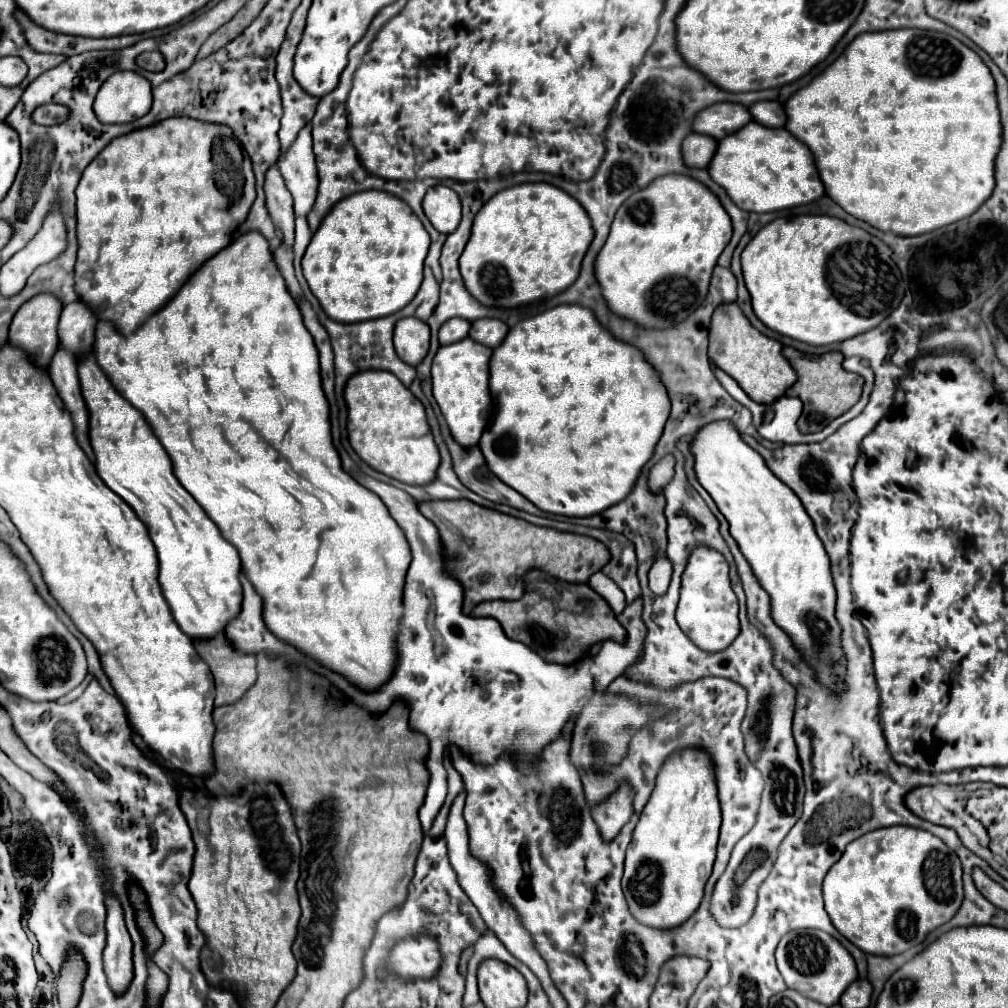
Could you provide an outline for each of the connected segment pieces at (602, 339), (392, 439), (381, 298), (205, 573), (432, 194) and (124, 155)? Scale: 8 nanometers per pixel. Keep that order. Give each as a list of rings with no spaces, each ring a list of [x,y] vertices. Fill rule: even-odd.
[[[561,304],[537,316],[517,322],[509,330],[509,336],[503,340],[503,344],[493,350],[489,366],[491,366],[489,388],[493,390],[493,398],[497,400],[497,414],[493,424],[483,432],[479,446],[493,474],[497,474],[507,486],[515,488],[525,498],[529,498],[543,512],[561,514],[561,516],[579,516],[579,518],[593,516],[593,514],[605,512],[607,508],[615,506],[617,502],[625,500],[625,496],[629,496],[629,492],[635,488],[641,468],[651,460],[671,412],[671,400],[667,394],[667,386],[661,380],[661,372],[647,362],[645,354],[639,348],[635,348],[633,344],[623,344],[623,340],[617,340],[607,328],[599,324],[599,320],[595,320],[589,308],[579,304]]]
[[[359,372],[349,378],[345,388],[345,400],[349,406],[349,442],[355,452],[375,470],[413,486],[425,486],[437,478],[441,464],[439,448],[431,434],[425,406],[403,386],[391,372]],[[381,414],[381,438],[377,434],[377,418]]]
[[[357,192],[337,202],[303,256],[303,276],[323,312],[337,322],[383,318],[405,308],[423,280],[429,234],[413,210],[385,192]]]
[[[89,356],[85,364],[79,364],[79,382],[81,382],[85,404],[89,408],[89,440],[95,452],[97,474],[147,524],[149,536],[159,556],[159,584],[161,584],[165,600],[171,606],[175,622],[193,640],[209,640],[221,632],[225,634],[227,624],[233,618],[237,618],[237,614],[241,612],[241,602],[243,602],[243,588],[239,582],[241,558],[239,558],[237,548],[221,536],[217,524],[205,514],[199,502],[175,478],[171,460],[165,448],[161,446],[161,442],[155,438],[149,424],[145,422],[143,414],[117,394],[117,390],[111,386],[107,376],[99,370],[93,356]]]
[[[437,184],[427,190],[423,198],[423,210],[431,224],[443,234],[451,234],[461,222],[459,196],[443,184]]]
[[[185,118],[163,120],[161,124],[155,124],[155,126],[149,126],[149,128],[135,130],[135,132],[129,132],[125,136],[119,136],[109,146],[105,146],[103,152],[99,152],[99,156],[85,168],[85,172],[81,176],[81,182],[75,190],[75,194],[77,194],[77,242],[79,242],[77,262],[75,262],[75,292],[79,294],[79,300],[91,308],[91,312],[97,316],[97,320],[111,322],[115,326],[115,330],[121,332],[123,336],[133,334],[141,324],[147,322],[149,316],[159,312],[209,258],[213,258],[217,252],[221,252],[223,248],[227,248],[231,244],[233,234],[245,222],[245,218],[249,214],[247,204],[251,206],[253,200],[255,200],[255,176],[253,176],[251,168],[245,168],[245,178],[243,178],[241,164],[251,164],[251,160],[247,156],[243,156],[243,150],[239,146],[239,142],[231,134],[231,128],[227,128],[227,130],[229,132],[225,132],[225,126],[201,124],[197,120],[185,120]]]

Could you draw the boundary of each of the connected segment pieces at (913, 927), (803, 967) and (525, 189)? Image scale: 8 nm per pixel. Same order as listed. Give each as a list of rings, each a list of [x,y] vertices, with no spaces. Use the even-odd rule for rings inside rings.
[[[911,826],[879,828],[863,834],[845,848],[841,860],[831,866],[823,880],[823,898],[833,926],[865,954],[901,954],[917,946],[917,942],[923,942],[931,930],[943,926],[957,914],[963,902],[961,862],[951,848],[925,830]]]
[[[791,930],[787,932],[775,952],[777,968],[787,984],[787,988],[801,992],[803,996],[833,1006],[839,1002],[845,988],[857,978],[857,968],[853,956],[845,950],[845,946],[821,930]]]
[[[525,182],[497,192],[475,216],[471,238],[459,260],[461,276],[467,290],[483,306],[517,308],[531,304],[543,296],[555,296],[569,288],[579,272],[581,262],[595,238],[593,224],[585,214],[585,208],[561,188],[547,182]]]

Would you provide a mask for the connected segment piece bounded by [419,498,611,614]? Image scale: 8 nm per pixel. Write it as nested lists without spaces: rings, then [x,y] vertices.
[[[465,498],[419,502],[419,508],[429,520],[433,520],[433,524],[437,524],[441,532],[447,554],[447,570],[457,576],[465,588],[465,614],[471,614],[481,602],[519,600],[525,592],[523,576],[529,570],[541,568],[559,580],[585,584],[591,574],[601,570],[611,560],[607,546],[595,538],[541,528]]]

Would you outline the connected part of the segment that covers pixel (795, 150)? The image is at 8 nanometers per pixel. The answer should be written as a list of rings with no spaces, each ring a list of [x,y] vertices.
[[[749,122],[741,132],[719,140],[717,152],[709,164],[709,174],[727,190],[731,200],[747,212],[777,212],[825,196],[825,186],[809,148],[793,138],[787,128],[767,128],[757,122]]]

